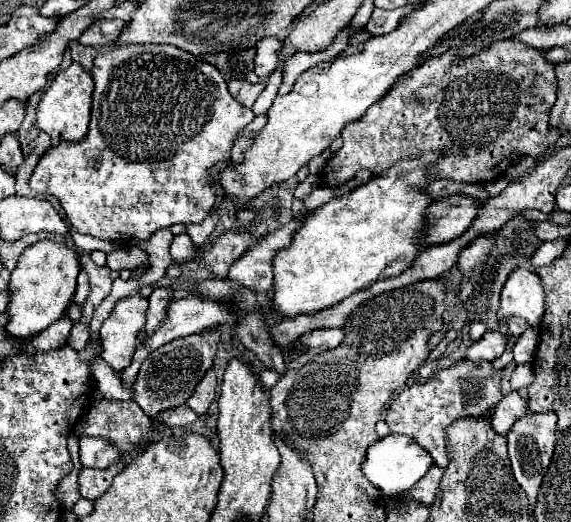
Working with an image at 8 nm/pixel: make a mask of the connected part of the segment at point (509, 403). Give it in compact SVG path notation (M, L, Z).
M512 391L508 395L504 395L500 399L500 403L494 409L494 417L492 417L492 427L496 429L496 433L506 435L506 431L512 427L512 423L516 419L520 419L520 415L524 415L528 411L528 401L518 393Z

